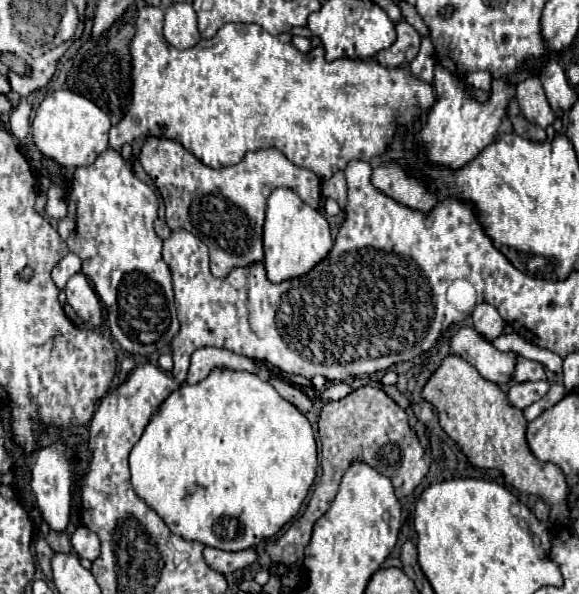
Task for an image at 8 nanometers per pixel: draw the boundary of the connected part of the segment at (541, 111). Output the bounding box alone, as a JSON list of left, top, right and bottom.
[517,77,555,129]

